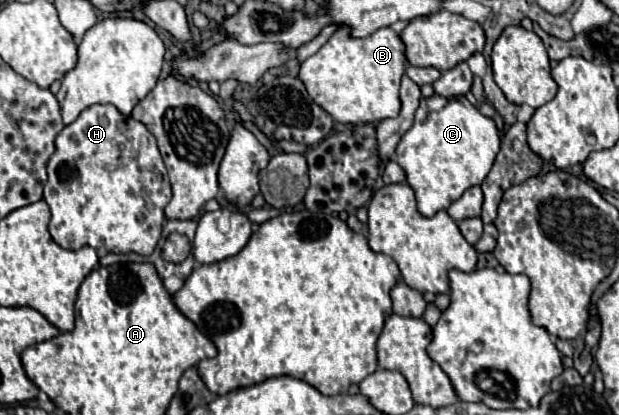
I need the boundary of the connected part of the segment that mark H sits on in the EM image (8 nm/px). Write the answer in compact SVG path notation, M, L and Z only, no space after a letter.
M92 105L92 107L86 107L76 121L72 121L70 125L66 125L54 139L54 155L50 157L48 161L48 181L44 185L44 201L50 205L50 211L52 211L52 219L50 219L50 235L52 239L64 247L64 249L80 249L86 245L95 249L106 247L108 251L112 253L138 253L138 255L150 255L160 239L160 233L162 233L162 225L164 225L164 207L168 205L170 197L172 197L172 191L170 191L170 181L168 181L168 173L166 173L166 165L162 161L162 155L158 151L158 145L156 145L156 139L154 135L146 129L144 123L132 119L132 117L126 117L122 115L116 107L112 105Z

